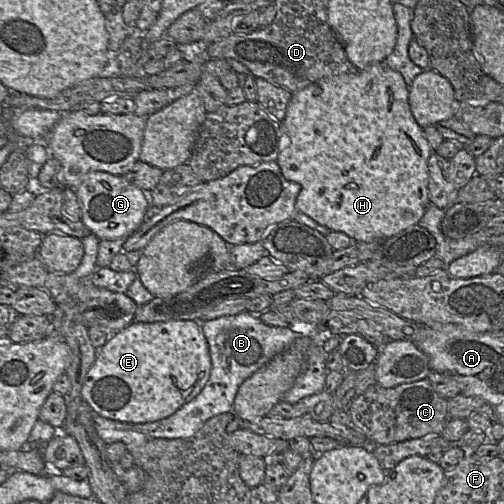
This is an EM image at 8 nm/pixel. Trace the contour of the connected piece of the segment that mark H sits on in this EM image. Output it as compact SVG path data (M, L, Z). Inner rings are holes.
M383 62L369 65L356 73L342 74L324 78L292 94L285 118L280 123L280 150L276 163L288 181L300 184L295 207L297 211L309 216L318 224L334 232L343 232L356 242L383 241L402 230L418 224L423 217L429 201L428 159L431 147L423 135L423 128L416 122L409 105L409 86L402 75L386 66Z

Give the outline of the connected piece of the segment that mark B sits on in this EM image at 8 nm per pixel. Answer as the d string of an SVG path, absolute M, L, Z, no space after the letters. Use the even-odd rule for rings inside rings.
M244 311L236 315L221 316L201 322L211 357L210 377L190 402L174 414L149 423L127 423L104 418L93 411L96 431L106 444L123 442L129 447L138 447L152 439L187 439L192 437L211 418L234 412L234 400L240 385L276 355L284 352L301 336L301 329L269 326L264 324L260 314Z

